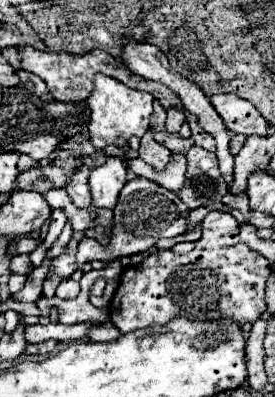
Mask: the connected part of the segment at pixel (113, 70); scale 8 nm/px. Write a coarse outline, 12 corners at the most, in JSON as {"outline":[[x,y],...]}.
{"outline":[[22,47],[24,69],[58,101],[84,101],[104,73],[152,93],[166,111],[180,97],[100,51],[78,57]]}

